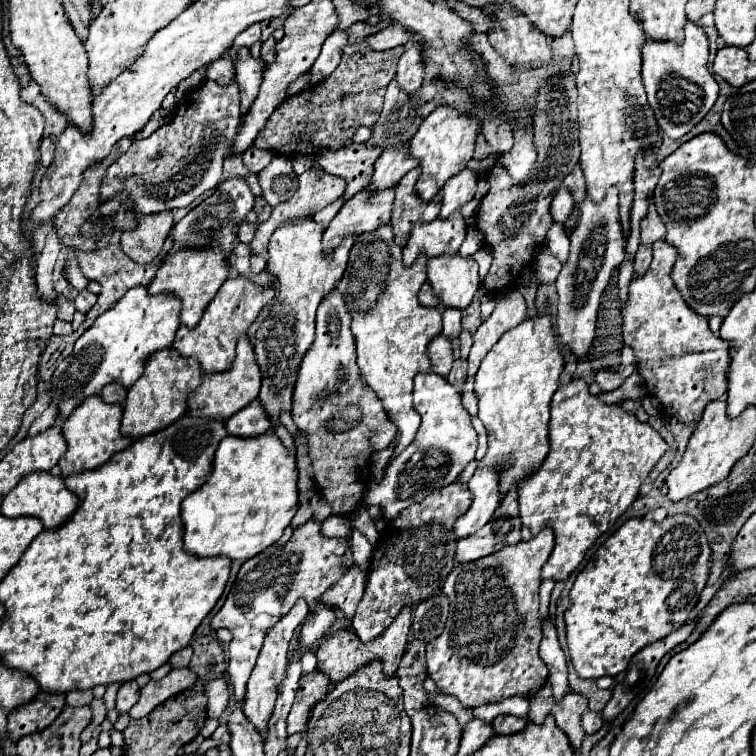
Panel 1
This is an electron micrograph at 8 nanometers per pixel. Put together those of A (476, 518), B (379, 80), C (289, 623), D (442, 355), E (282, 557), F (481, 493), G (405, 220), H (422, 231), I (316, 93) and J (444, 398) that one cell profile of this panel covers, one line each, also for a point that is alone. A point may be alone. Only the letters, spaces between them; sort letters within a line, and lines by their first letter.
A F
B I
C
D
E
G
H
J

